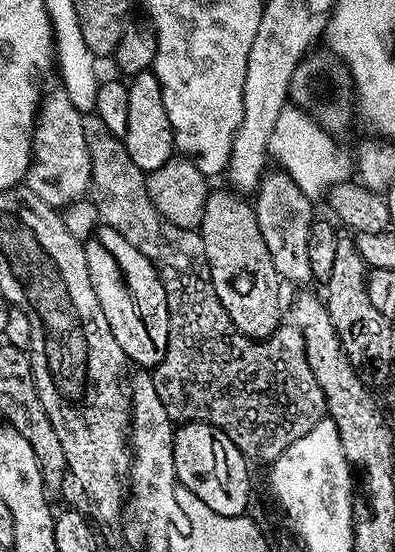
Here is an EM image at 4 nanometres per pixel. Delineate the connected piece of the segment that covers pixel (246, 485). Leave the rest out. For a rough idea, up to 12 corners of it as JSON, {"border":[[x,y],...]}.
{"border":[[221,429],[175,430],[177,482],[227,517],[252,497],[248,458]]}

